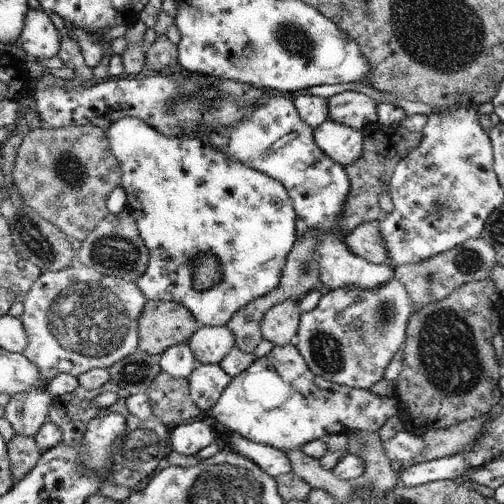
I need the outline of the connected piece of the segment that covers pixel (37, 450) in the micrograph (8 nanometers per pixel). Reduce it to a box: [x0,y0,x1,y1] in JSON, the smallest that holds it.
[7,435,43,483]

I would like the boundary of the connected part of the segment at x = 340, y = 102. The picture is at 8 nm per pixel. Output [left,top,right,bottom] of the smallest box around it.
[328,91,379,133]

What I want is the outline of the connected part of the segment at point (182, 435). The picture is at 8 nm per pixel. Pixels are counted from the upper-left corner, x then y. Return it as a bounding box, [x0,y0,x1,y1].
[170,418,220,456]

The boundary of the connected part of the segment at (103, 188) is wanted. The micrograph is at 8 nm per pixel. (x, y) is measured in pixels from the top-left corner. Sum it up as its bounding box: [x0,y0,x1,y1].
[12,125,120,241]

